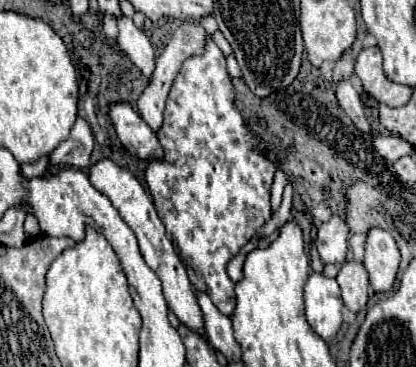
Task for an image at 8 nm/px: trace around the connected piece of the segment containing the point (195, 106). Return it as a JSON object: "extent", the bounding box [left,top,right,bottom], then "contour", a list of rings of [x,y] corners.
{"extent":[145,39,275,315],"contour":[[[209,39],[205,53],[189,57],[171,85],[165,105],[165,121],[157,131],[165,157],[161,161],[149,161],[145,171],[155,209],[167,229],[167,235],[177,247],[179,257],[195,271],[199,279],[203,279],[207,285],[207,295],[225,315],[231,315],[235,309],[235,283],[229,279],[225,267],[229,259],[233,259],[255,235],[255,231],[271,219],[269,191],[275,175],[275,165],[257,153],[257,137],[253,137],[253,133],[249,133],[245,127],[245,119],[233,105],[233,97],[235,93],[231,75],[225,67],[225,55],[213,43],[213,39]]]}

